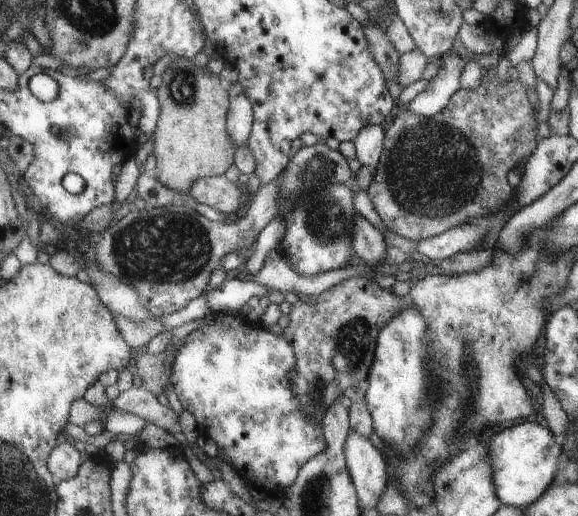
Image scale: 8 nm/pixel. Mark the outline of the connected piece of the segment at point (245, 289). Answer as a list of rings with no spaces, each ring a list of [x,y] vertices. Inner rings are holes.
[[[236,277],[230,279],[229,281],[223,281],[219,287],[216,287],[214,291],[210,291],[207,295],[202,295],[205,297],[208,307],[210,310],[216,314],[223,314],[224,312],[228,313],[237,313],[237,309],[242,307],[248,299],[252,296],[262,297],[266,296],[267,293],[272,290],[269,287],[262,286],[256,282],[251,281],[240,281]]]

